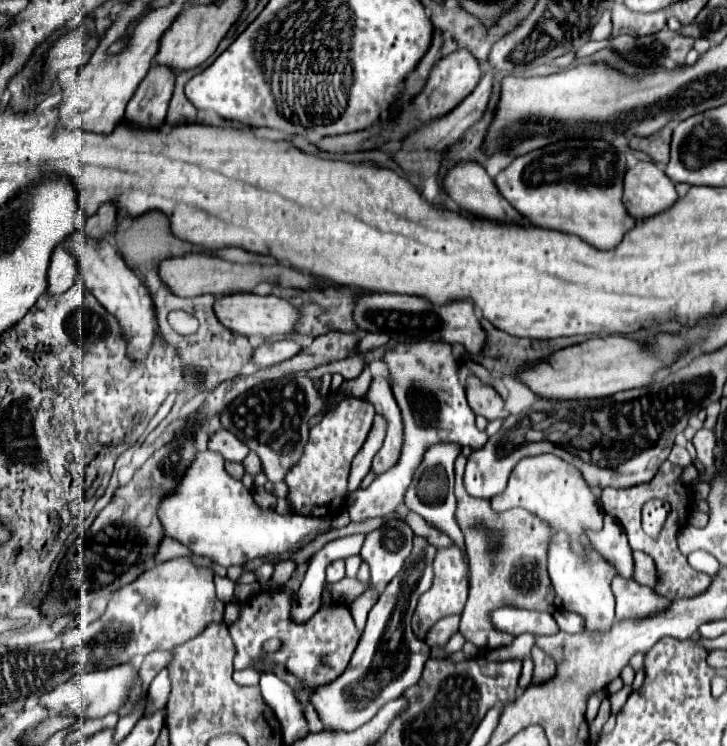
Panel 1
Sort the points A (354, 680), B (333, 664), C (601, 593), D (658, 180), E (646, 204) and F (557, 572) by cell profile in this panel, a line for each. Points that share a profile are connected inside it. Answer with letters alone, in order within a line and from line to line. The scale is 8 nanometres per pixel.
A
B
C F
D E

